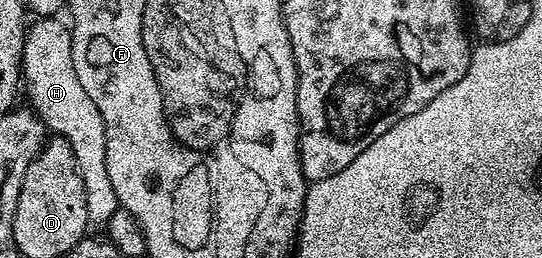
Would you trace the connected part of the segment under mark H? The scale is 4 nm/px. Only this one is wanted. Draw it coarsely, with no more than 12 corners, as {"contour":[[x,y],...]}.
{"contour":[[56,17],[24,34],[33,113],[70,143],[86,215],[120,208],[106,175],[102,111],[74,72],[72,30]]}

